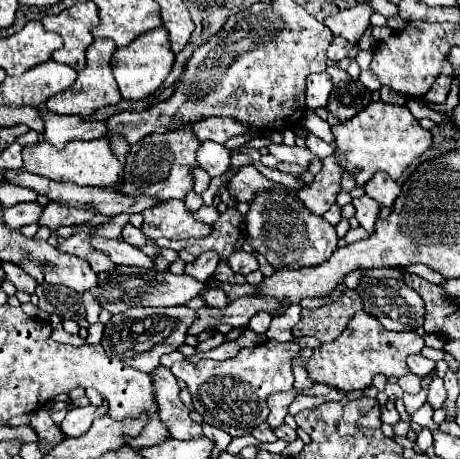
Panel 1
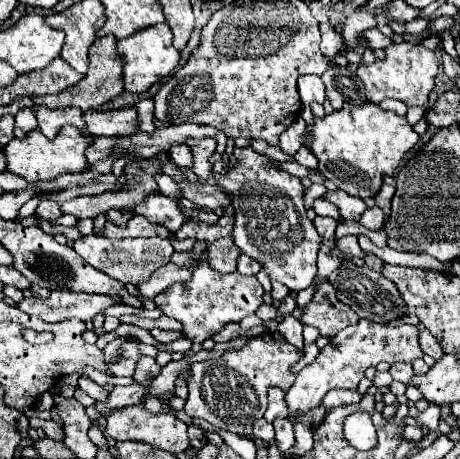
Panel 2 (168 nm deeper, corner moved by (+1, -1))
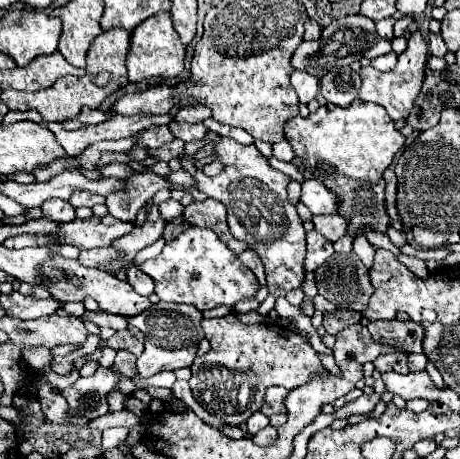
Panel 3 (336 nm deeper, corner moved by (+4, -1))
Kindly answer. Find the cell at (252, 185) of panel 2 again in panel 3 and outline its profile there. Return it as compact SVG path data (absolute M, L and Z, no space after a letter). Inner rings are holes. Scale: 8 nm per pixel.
M219 138L213 156L223 164L217 176L205 176L193 158L181 158L181 168L193 176L195 188L199 192L227 206L227 222L231 234L239 240L245 240L249 248L255 250L263 260L269 294L285 296L289 290L299 288L305 278L305 230L295 206L291 206L287 200L287 184L291 178L271 168L255 144L245 146L233 138Z

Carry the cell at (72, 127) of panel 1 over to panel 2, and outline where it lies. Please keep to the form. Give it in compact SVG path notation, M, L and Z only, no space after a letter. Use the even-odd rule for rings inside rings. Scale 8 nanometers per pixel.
M122 108L122 110L90 110L84 114L86 130L92 136L132 136L138 132L138 114L136 108Z

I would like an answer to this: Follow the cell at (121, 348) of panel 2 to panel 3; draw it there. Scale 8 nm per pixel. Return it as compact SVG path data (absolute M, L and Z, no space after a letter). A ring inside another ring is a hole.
M99 368L89 378L79 378L69 388L65 388L61 394L65 396L69 404L69 414L81 416L87 420L93 420L97 416L103 416L109 412L107 404L107 392L117 382L117 372L109 368Z

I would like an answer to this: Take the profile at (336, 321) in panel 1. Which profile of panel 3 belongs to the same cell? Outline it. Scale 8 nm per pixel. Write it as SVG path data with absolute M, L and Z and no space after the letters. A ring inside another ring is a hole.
M337 310L333 314L325 314L323 318L323 328L327 330L327 334L337 334L341 330L345 330L351 324L357 324L361 318L361 314L353 312L353 310Z

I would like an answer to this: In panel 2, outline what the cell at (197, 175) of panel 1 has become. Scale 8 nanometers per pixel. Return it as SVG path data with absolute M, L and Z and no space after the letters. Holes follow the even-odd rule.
M174 144L168 152L168 156L172 158L172 162L178 166L178 168L186 168L186 170L192 170L194 166L194 156L190 154L190 148L186 144Z

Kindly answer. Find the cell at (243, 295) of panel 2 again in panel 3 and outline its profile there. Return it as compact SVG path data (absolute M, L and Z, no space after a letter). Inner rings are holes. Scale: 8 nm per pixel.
M189 226L185 232L169 240L159 256L137 264L155 282L155 294L173 304L193 304L199 310L215 306L233 308L241 298L253 298L259 282L255 274L241 264L239 256L231 252L213 230Z

